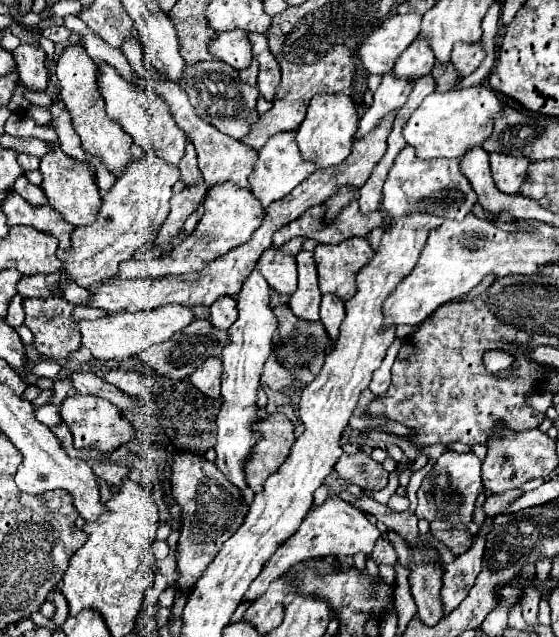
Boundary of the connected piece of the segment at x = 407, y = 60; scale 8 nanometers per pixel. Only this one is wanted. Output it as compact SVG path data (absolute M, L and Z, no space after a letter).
M418 36L396 60L394 72L398 76L404 76L410 82L414 82L416 78L420 78L424 74L430 74L434 62L436 62L436 58L434 58L434 54L430 54L430 46L426 46L426 38Z

